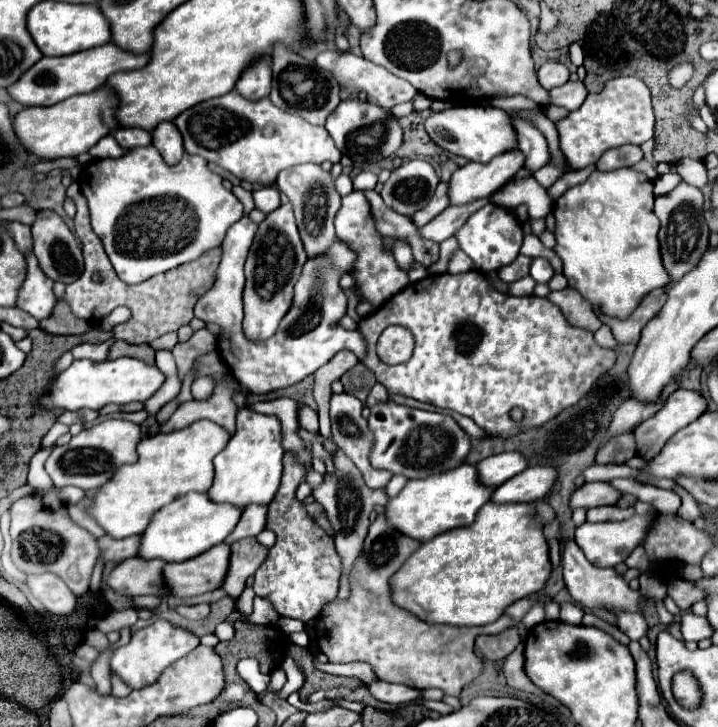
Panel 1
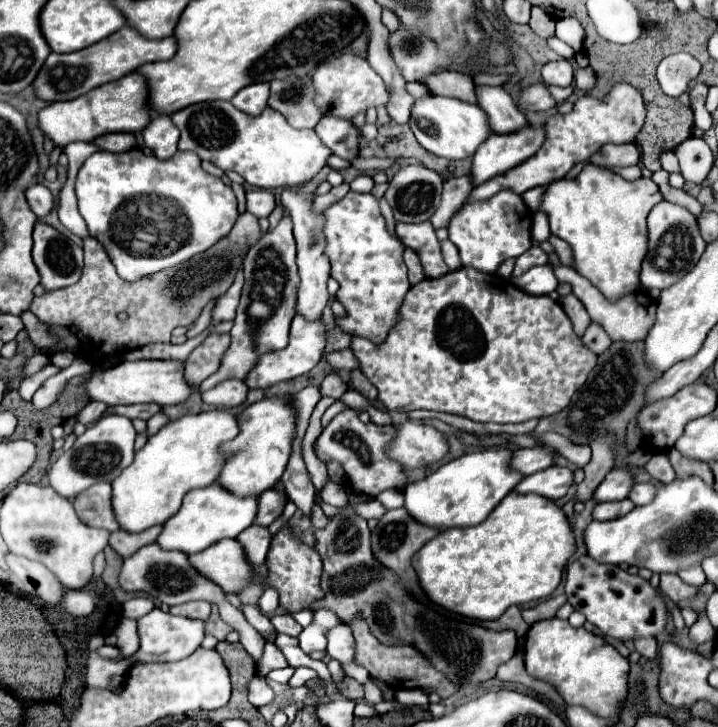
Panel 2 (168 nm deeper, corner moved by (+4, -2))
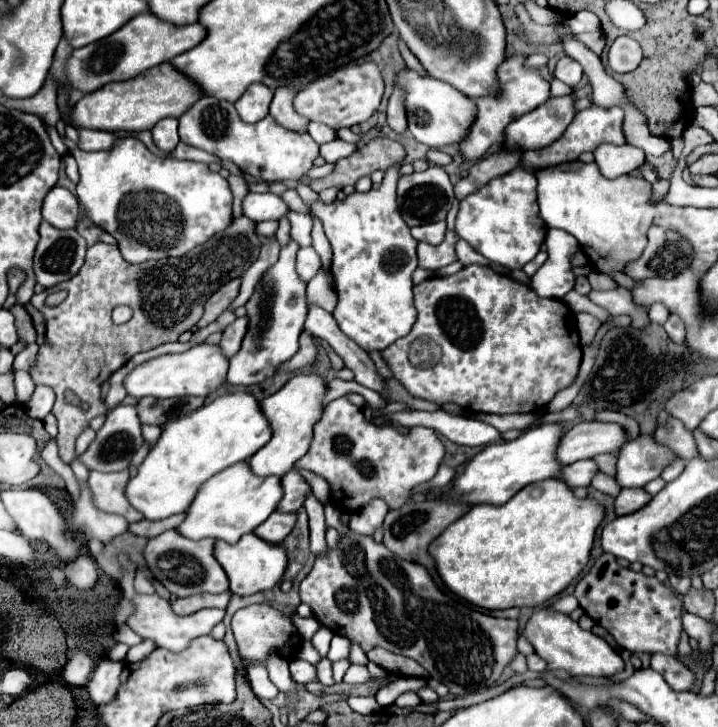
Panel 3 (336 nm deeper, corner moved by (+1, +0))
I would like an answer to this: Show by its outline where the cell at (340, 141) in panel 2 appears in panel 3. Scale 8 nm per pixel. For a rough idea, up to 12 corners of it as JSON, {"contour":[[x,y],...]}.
{"contour":[[309,122],[307,132],[317,144],[337,138],[333,128]]}

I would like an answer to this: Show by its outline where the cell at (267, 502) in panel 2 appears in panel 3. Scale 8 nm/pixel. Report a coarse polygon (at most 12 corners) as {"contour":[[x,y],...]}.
{"contour":[[299,472],[283,476],[281,512],[297,512],[311,486]]}

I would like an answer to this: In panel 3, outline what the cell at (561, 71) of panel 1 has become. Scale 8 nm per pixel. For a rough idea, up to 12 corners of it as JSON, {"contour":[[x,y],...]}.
{"contour":[[563,56],[555,78],[575,88],[583,76],[577,60]]}

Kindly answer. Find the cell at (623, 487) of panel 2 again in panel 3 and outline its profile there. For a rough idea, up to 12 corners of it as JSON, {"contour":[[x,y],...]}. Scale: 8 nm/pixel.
{"contour":[[653,434],[619,450],[617,482],[643,488],[673,460]]}

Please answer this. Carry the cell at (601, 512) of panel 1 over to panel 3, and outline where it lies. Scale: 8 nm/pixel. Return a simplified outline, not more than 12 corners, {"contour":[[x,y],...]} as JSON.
{"contour":[[623,488],[615,498],[617,516],[643,508],[651,496],[643,488]]}

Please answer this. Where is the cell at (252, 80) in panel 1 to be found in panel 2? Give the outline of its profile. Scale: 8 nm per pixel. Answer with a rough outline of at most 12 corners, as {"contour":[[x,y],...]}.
{"contour":[[268,84],[244,86],[232,104],[246,114],[266,108]]}

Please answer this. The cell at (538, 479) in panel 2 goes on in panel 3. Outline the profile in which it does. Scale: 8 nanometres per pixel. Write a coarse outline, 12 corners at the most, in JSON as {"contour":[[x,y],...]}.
{"contour":[[579,460],[563,468],[561,480],[571,488],[589,486],[599,466]]}

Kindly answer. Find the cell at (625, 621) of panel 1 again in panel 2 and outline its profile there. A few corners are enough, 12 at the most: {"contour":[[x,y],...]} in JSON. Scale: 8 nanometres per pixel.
{"contour":[[634,638],[634,648],[646,658],[658,654],[654,638]]}

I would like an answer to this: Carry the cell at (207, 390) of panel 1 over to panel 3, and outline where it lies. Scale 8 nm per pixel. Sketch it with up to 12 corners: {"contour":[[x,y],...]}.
{"contour":[[299,246],[281,248],[245,304],[249,332],[227,382],[271,378],[307,316]]}

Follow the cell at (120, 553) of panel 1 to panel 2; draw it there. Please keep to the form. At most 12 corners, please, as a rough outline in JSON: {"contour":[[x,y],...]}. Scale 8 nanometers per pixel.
{"contour":[[162,526],[130,534],[110,534],[112,550],[128,558],[138,548],[156,542]]}

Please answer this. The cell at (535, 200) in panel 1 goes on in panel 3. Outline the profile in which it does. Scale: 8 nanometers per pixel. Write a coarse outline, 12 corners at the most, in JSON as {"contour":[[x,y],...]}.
{"contour":[[549,230],[549,258],[531,276],[543,298],[561,300],[575,286],[571,258],[581,246]]}

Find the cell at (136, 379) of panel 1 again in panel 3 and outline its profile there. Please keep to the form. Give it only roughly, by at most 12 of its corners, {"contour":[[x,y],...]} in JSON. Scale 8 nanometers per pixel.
{"contour":[[215,344],[165,354],[127,378],[135,398],[203,396],[225,384]]}

